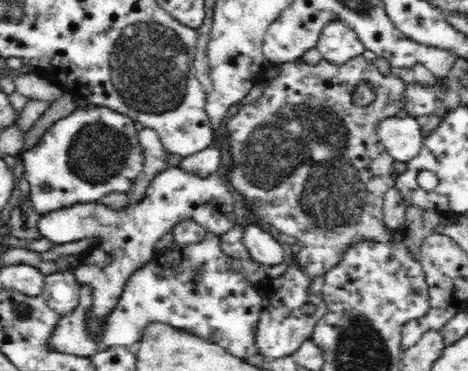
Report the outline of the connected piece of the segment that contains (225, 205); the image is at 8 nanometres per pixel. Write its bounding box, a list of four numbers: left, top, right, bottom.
[36,166,236,331]

